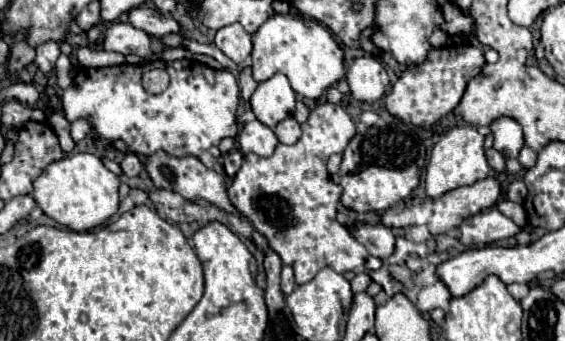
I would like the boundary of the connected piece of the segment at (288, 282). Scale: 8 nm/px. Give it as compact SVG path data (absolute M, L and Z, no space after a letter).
M285 264L285 266L283 266L283 270L281 270L281 290L283 290L285 294L291 294L291 292L293 292L293 288L295 288L293 268Z

